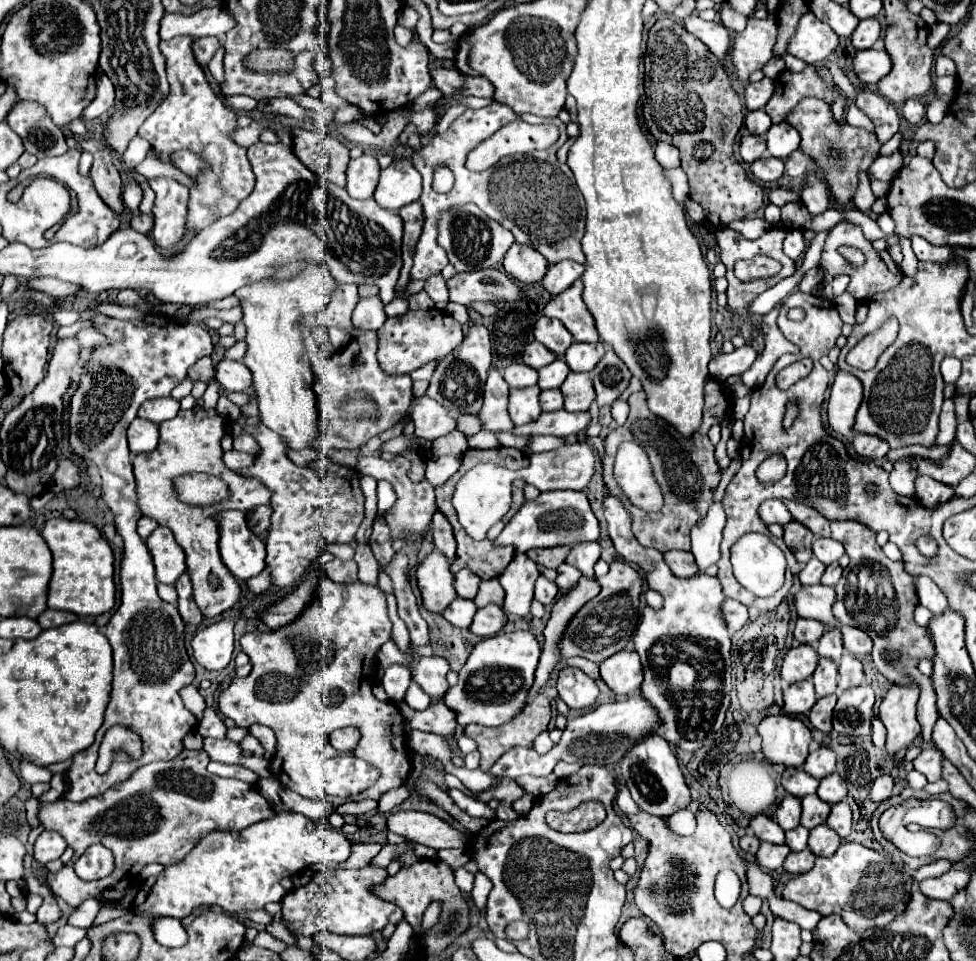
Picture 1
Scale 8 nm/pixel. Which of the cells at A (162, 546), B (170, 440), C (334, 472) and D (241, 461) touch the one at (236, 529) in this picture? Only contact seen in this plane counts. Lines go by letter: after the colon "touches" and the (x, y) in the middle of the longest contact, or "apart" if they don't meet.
A: apart
B: touches (219, 539)
C: touches (266, 551)
D: apart

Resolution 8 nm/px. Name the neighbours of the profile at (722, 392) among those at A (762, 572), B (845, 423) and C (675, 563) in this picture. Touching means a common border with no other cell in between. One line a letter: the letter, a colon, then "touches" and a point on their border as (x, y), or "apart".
A: apart
B: apart
C: touches (677, 549)

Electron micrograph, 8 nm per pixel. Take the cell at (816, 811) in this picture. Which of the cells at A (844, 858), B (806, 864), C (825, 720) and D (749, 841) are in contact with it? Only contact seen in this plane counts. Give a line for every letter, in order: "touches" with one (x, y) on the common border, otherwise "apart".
A: apart
B: apart
C: apart
D: apart

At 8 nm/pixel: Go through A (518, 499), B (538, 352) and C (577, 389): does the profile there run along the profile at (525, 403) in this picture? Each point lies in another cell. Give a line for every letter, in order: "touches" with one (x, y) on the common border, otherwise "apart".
A: apart
B: apart
C: apart

